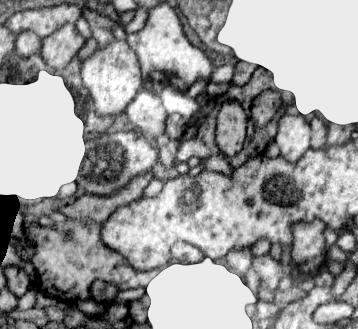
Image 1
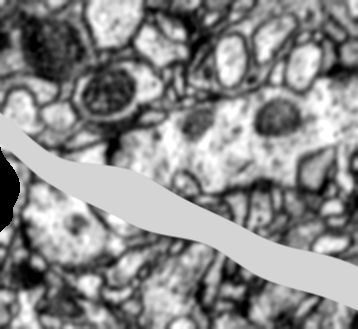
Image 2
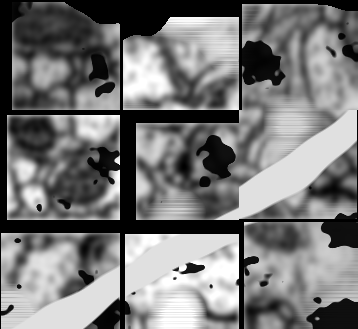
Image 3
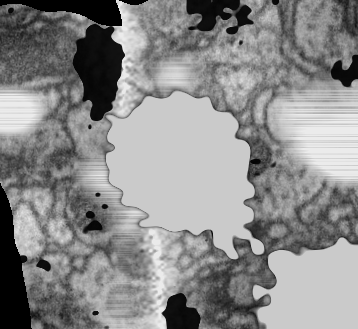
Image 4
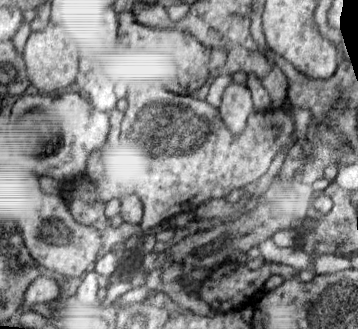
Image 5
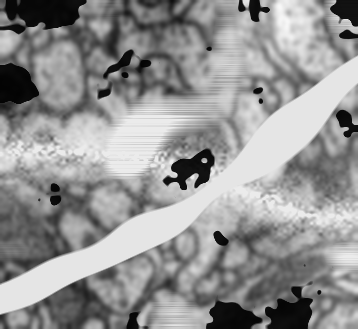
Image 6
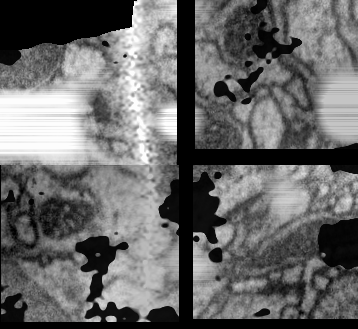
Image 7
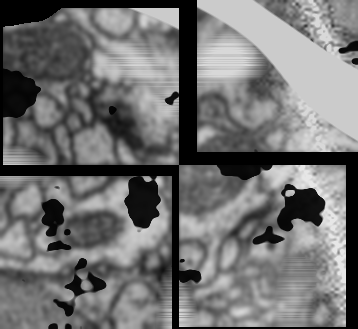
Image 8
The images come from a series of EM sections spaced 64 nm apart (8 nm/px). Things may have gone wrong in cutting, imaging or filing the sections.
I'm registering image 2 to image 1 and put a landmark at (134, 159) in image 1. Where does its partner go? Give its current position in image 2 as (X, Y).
(140, 84)

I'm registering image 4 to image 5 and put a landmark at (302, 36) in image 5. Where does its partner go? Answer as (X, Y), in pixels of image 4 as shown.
(336, 40)

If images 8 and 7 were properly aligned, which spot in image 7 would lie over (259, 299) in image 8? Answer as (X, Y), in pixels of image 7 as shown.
(254, 270)

